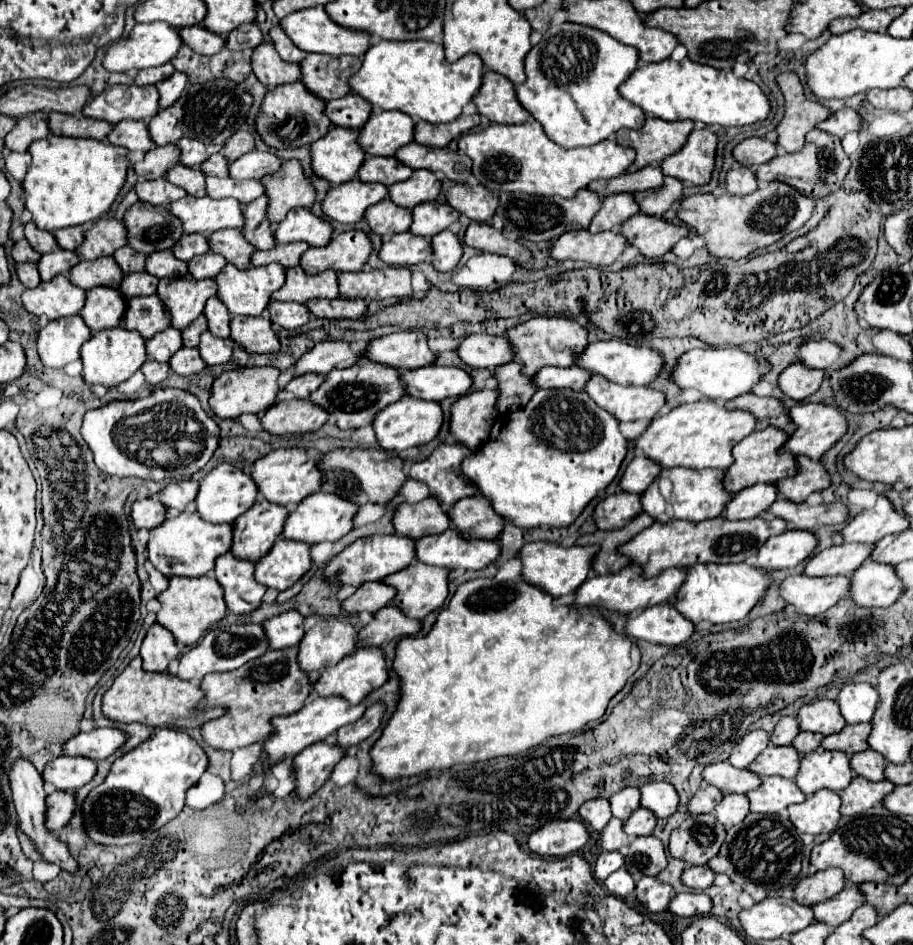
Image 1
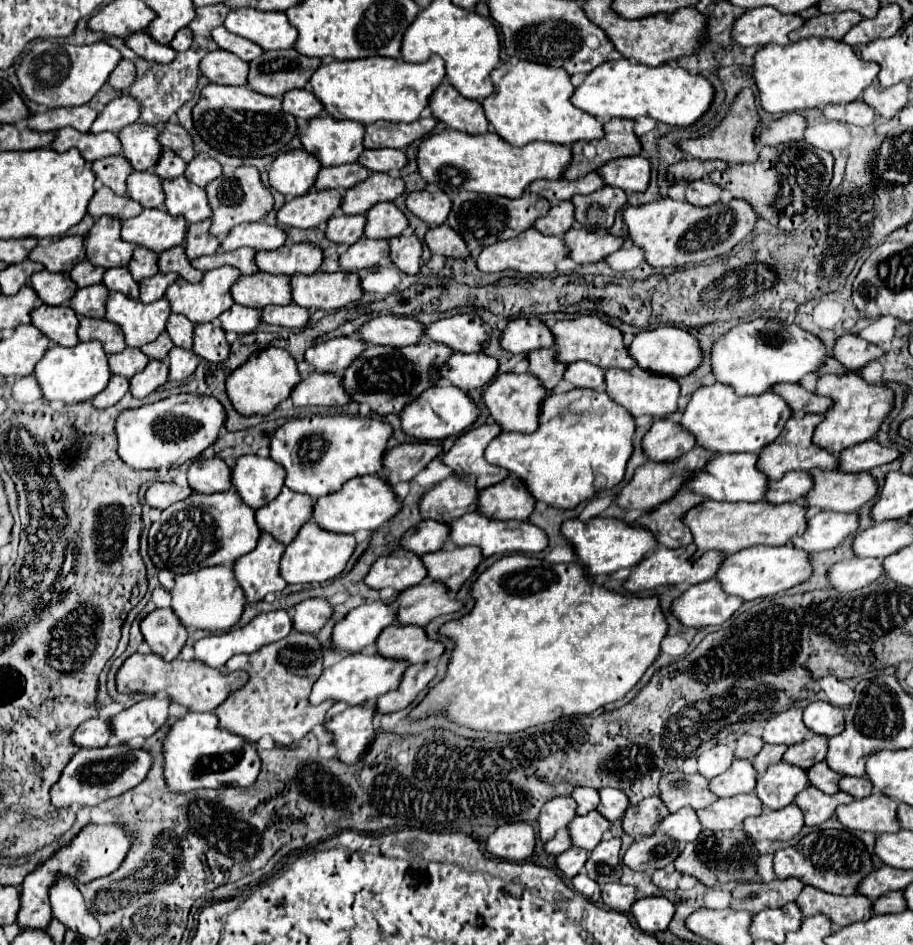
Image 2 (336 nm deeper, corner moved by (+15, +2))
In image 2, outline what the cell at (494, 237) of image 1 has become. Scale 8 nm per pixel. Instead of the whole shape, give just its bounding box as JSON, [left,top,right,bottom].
[424,224,470,258]

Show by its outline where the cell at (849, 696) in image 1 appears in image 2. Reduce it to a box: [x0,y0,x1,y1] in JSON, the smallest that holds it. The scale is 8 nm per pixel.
[804,702,844,738]

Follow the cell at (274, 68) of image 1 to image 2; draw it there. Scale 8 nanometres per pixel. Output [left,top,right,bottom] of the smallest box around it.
[200,50,248,86]

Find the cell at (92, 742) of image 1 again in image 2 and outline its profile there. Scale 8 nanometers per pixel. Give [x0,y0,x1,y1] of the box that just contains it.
[112,698,168,742]

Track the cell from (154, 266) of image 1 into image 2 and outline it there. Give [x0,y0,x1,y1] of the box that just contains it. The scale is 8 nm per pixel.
[102,268,138,300]

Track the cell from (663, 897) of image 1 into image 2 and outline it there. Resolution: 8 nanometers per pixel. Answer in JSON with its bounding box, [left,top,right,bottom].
[602,882,636,912]

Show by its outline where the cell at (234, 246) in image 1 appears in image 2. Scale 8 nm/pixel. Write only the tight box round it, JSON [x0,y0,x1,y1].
[158,246,202,282]

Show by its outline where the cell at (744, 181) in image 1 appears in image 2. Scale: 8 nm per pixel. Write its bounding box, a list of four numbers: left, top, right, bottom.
[686,178,722,206]

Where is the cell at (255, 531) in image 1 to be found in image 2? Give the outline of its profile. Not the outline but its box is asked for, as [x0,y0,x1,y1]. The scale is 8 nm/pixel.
[256,486,316,544]

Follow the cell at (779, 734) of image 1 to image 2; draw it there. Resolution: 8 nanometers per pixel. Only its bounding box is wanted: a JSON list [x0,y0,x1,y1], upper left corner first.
[734,734,764,760]

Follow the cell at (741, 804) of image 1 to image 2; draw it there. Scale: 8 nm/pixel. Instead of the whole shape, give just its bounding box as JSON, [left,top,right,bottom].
[656,808,702,844]

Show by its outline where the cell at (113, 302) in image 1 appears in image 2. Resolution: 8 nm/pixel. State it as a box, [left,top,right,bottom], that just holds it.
[30,306,78,346]

